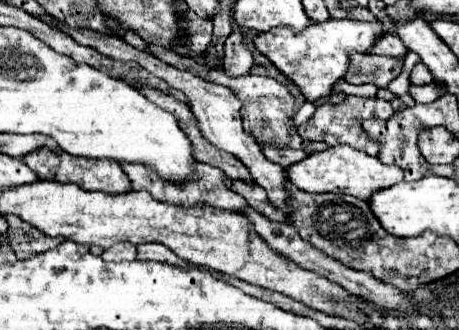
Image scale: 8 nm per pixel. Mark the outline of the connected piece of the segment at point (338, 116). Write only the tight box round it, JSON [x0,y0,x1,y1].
[298,96,392,156]

